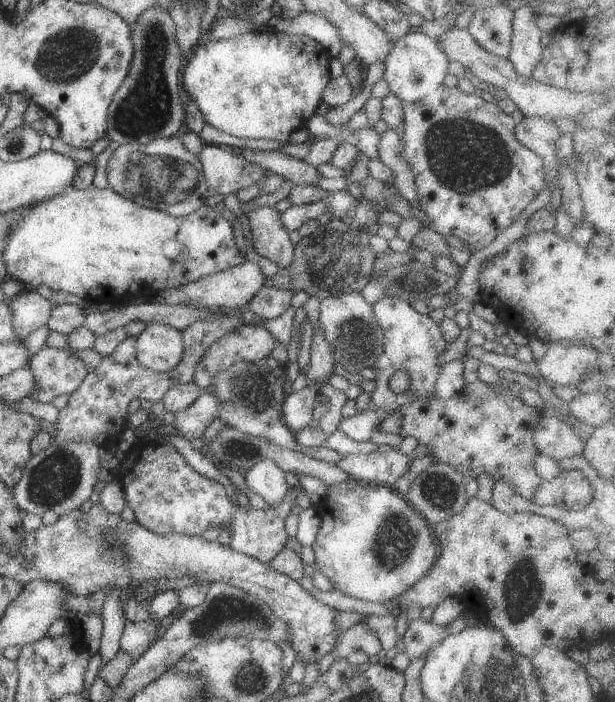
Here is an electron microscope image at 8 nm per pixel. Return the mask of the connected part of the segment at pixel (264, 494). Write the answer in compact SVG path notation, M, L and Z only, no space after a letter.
M262 459L244 473L246 483L270 507L280 504L290 490L285 473L270 459Z

